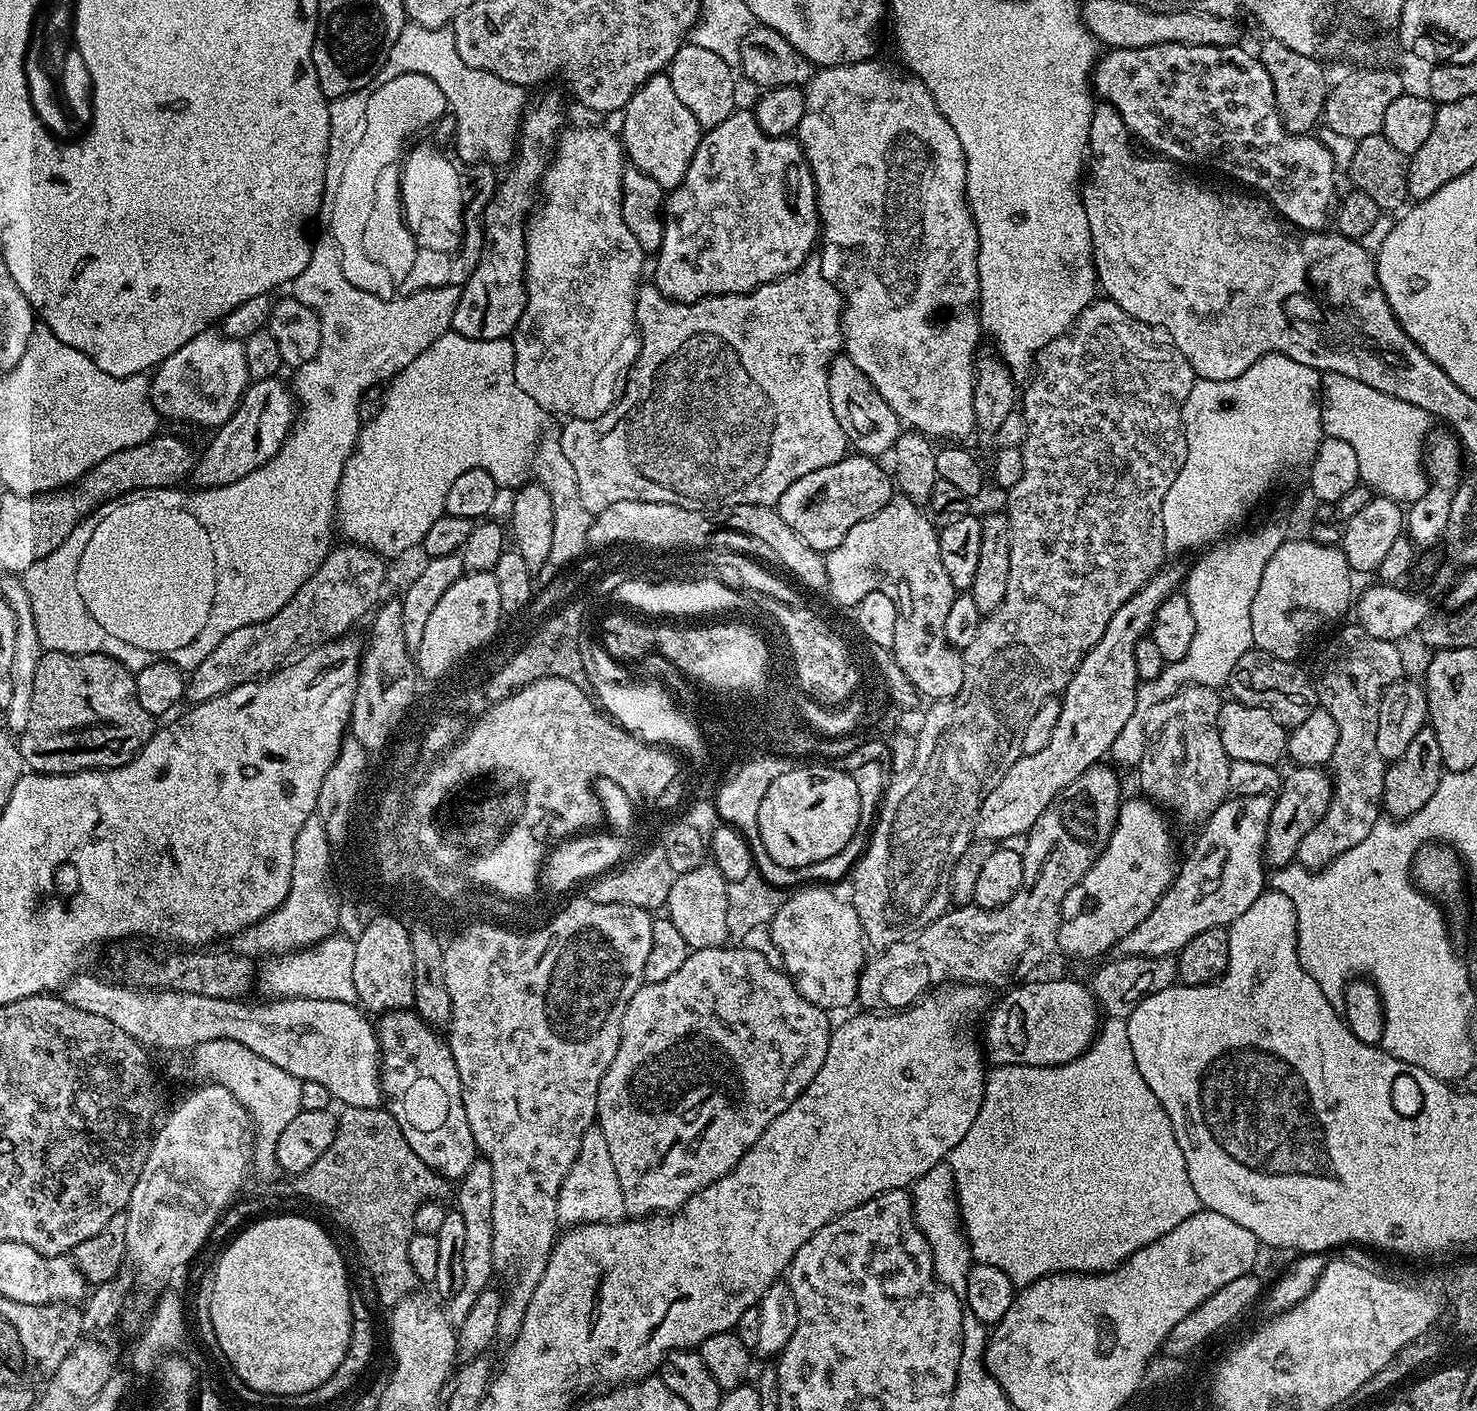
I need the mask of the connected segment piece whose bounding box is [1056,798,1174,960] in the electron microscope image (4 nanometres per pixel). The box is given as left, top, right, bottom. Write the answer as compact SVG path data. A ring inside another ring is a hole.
M1125 799L1121 803L1116 829L1108 835L1108 845L1100 851L1090 870L1086 870L1082 881L1082 889L1092 899L1092 905L1061 923L1056 939L1061 953L1080 960L1111 953L1116 943L1154 910L1162 893L1172 884L1174 864L1172 868L1172 832L1168 820L1151 799L1143 799Z

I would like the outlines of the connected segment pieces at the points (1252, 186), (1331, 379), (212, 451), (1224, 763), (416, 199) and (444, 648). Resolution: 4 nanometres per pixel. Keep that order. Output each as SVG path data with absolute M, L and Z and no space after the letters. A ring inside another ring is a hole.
M1151 44L1150 46L1146 46L1145 48L1125 48L1123 46L1117 46L1113 52L1108 52L1099 57L1096 62L1095 68L1092 70L1092 78L1090 81L1090 88L1093 93L1101 101L1106 103L1110 103L1114 106L1115 110L1118 110L1118 114L1122 118L1122 122L1129 130L1129 133L1133 137L1136 136L1138 139L1141 140L1144 144L1149 144L1150 147L1153 148L1151 151L1153 153L1159 154L1163 159L1166 160L1174 160L1178 164L1182 164L1185 166L1192 166L1191 164L1197 164L1200 168L1213 168L1216 172L1221 172L1224 176L1229 176L1232 180L1237 180L1240 185L1243 186L1245 189L1251 190L1253 193L1262 194L1263 199L1267 200L1269 204L1272 205L1273 208L1276 209L1277 212L1280 213L1281 216L1284 217L1285 220L1288 221L1289 224L1295 224L1297 228L1303 228L1305 232L1318 232L1324 229L1327 229L1330 224L1330 217L1333 215L1334 212L1334 205L1337 203L1338 200L1338 192L1336 196L1336 160L1332 157L1332 152L1330 149L1325 148L1324 144L1320 140L1315 140L1315 135L1312 134L1297 134L1295 132L1288 132L1284 128L1284 123L1282 122L1282 118L1280 117L1280 111L1278 110L1278 106L1276 105L1276 95L1274 94L1274 82L1270 78L1270 74L1266 74L1266 66L1262 66L1262 62L1260 61L1259 55L1253 54L1252 56L1250 53L1247 52L1246 49L1240 48L1241 46L1229 46L1227 44L1223 44L1222 46L1214 46L1213 44Z
M1325 372L1320 393L1320 417L1325 436L1342 438L1350 442L1358 458L1360 483L1367 484L1377 496L1389 496L1391 500L1403 501L1404 492L1419 494L1429 483L1424 471L1424 453L1430 417L1426 410L1402 402L1402 398L1390 398L1358 378L1346 374Z
M283 379L259 380L249 383L248 390L240 400L234 414L215 433L208 449L199 453L196 467L192 469L191 483L197 489L221 488L254 474L288 441L298 420L298 401L293 389L283 384Z
M1187 684L1185 688L1179 688L1171 700L1163 701L1162 707L1155 713L1156 720L1149 719L1146 724L1144 757L1138 765L1140 784L1153 801L1161 805L1169 804L1188 824L1199 825L1207 820L1230 796L1230 761L1218 734L1218 714L1222 703L1220 695L1215 688Z
M413 143L403 157L404 169L398 172L400 178L400 200L403 204L404 220L420 248L455 253L464 238L464 205L466 192L462 187L462 176L456 168L432 144Z
M469 572L458 578L454 586L438 600L438 606L423 617L424 629L420 632L420 645L415 645L414 659L416 671L428 680L440 680L459 665L457 656L463 656L469 648L474 648L480 641L494 638L501 631L498 582L491 572Z

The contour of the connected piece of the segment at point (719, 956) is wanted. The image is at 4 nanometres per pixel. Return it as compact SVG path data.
M725 946L723 948L698 948L689 951L682 967L670 974L662 982L643 983L640 989L630 998L626 1006L626 1014L622 1014L622 1030L618 1054L614 1054L614 1062L606 1070L600 1083L596 1099L596 1120L600 1132L604 1135L606 1154L618 1173L618 1182L622 1186L624 1211L632 1218L648 1218L653 1214L672 1214L683 1209L684 1203L692 1196L697 1196L706 1186L735 1168L743 1156L758 1142L758 1138L791 1106L796 1099L810 1086L814 1074L822 1070L822 1062L826 1062L826 1050L834 1031L828 1025L829 1013L818 1004L811 1004L796 988L796 983L787 972L776 968L769 957L758 954L758 950L746 950L742 946Z

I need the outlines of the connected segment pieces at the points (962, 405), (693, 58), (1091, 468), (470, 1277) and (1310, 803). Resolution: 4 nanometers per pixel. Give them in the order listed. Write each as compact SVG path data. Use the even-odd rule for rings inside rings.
M875 59L863 60L857 64L839 64L833 68L822 68L812 73L812 79L808 81L804 88L804 97L806 98L806 114L802 114L802 122L796 127L795 135L800 141L800 149L804 151L804 157L808 159L808 165L812 171L812 178L816 183L817 193L824 194L828 192L828 197L823 197L823 211L819 213L818 220L822 225L822 240L836 240L836 244L860 244L860 248L868 248L868 268L864 268L864 272L868 272L868 280L860 280L860 288L856 288L856 292L852 292L852 296L844 297L844 315L842 317L842 348L847 356L854 362L854 366L858 366L858 370L862 370L862 374L866 374L866 378L870 378L870 382L874 386L874 390L878 390L878 394L882 394L882 398L886 398L886 406L890 406L890 410L894 410L894 414L898 414L901 425L907 426L909 429L922 432L929 438L937 438L936 436L968 436L973 435L975 429L974 410L974 357L977 355L976 343L982 337L982 329L980 326L980 318L977 312L978 297L980 294L980 283L978 282L978 230L976 224L972 220L972 214L968 211L968 202L964 195L966 190L966 157L962 150L962 142L958 142L958 134L954 134L954 126L950 126L950 122L946 122L944 115L938 110L938 106L934 102L934 98L926 90L926 86L921 80L916 79L911 74L904 74L904 77L895 76L888 68L883 68L882 65L876 64Z
M691 42L680 47L666 69L670 86L674 86L674 94L678 94L680 101L694 114L704 130L718 126L718 122L726 122L726 118L737 111L736 80L732 72L733 65L722 62L714 50L705 50L703 46Z
M1097 298L1092 301L1092 304L1082 312L1080 317L1077 318L1075 324L1067 332L1063 332L1058 338L1054 338L1050 343L1045 346L1041 352L1036 353L1034 361L1034 371L1031 373L1029 382L1025 388L1022 388L1022 415L1025 422L1025 436L1020 448L1022 454L1022 478L1018 481L1018 486L1007 489L1006 496L1008 496L1008 508L1006 507L1006 515L1010 522L1010 582L1006 582L1006 598L1002 598L1002 606L998 606L994 612L987 613L981 619L978 626L978 632L974 635L974 642L970 646L962 649L962 659L964 661L964 681L962 682L962 690L958 690L956 696L951 696L948 700L938 700L931 705L932 709L924 716L924 721L920 724L920 733L915 733L914 739L916 742L916 749L914 750L914 760L910 762L910 766L906 771L899 773L895 777L896 781L887 785L884 793L883 800L880 801L878 815L875 817L876 829L873 830L872 836L867 837L866 847L856 862L855 868L850 873L850 881L852 880L852 893L850 899L854 910L860 919L860 928L864 931L864 938L867 947L872 950L883 950L894 946L894 942L899 940L906 940L909 936L921 932L926 926L930 926L935 920L941 916L943 912L949 911L950 897L948 894L948 887L950 886L950 874L954 870L954 862L958 862L958 858L962 858L962 850L966 850L966 846L972 843L973 837L973 824L978 818L978 814L983 806L984 799L987 795L994 790L994 786L1001 781L1002 776L1006 774L1006 770L1014 765L1016 759L1022 755L1022 734L1026 734L1026 726L1030 726L1030 718L1034 718L1034 714L1038 714L1038 710L1048 700L1059 697L1063 693L1067 684L1070 682L1072 675L1078 670L1079 664L1087 656L1087 652L1102 638L1102 634L1106 631L1106 626L1110 623L1110 618L1118 610L1118 606L1122 606L1122 602L1126 602L1133 594L1136 593L1144 583L1158 571L1166 560L1166 549L1164 547L1164 531L1162 530L1162 502L1166 498L1166 490L1170 490L1170 486L1174 486L1174 478L1178 478L1178 474L1182 470L1182 466L1186 462L1186 454L1188 447L1186 446L1186 438L1184 437L1184 403L1190 394L1192 385L1196 383L1198 377L1190 366L1190 362L1186 362L1186 358L1182 354L1182 350L1178 350L1178 346L1174 346L1174 342L1167 338L1162 338L1161 333L1157 329L1151 328L1149 324L1138 322L1134 318L1130 318L1130 314L1126 314L1126 310L1122 310L1122 306L1118 306L1114 301L1107 298Z
M480 1158L470 1166L470 1170L459 1181L460 1204L459 1211L464 1213L466 1222L466 1250L462 1250L462 1270L464 1271L464 1285L458 1294L450 1297L446 1304L448 1319L460 1325L466 1322L466 1314L470 1314L470 1306L478 1299L484 1289L493 1283L492 1267L492 1226L489 1220L492 1211L492 1167L487 1160Z
M1296 766L1291 770L1293 772L1289 776L1287 773L1283 777L1279 793L1272 801L1270 822L1266 826L1263 859L1276 870L1296 860L1298 842L1302 842L1302 838L1306 838L1306 834L1314 830L1322 814L1326 814L1326 806L1330 804L1332 797L1332 778L1323 767Z

